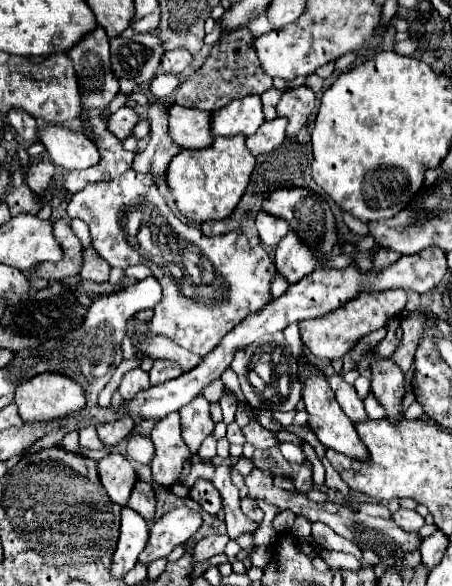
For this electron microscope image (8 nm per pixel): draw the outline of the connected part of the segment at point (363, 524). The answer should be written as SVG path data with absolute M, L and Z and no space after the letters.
M256 468L256 476L254 476L254 470L252 470L252 476L246 478L246 484L248 484L248 498L262 498L262 500L278 506L280 510L288 508L296 516L304 516L310 522L324 522L336 534L340 534L342 538L354 542L362 550L376 552L384 560L404 558L408 552L418 550L420 544L422 544L422 540L424 540L418 532L406 532L406 530L402 530L394 522L390 510L384 504L366 502L366 504L358 504L358 506L352 506L350 508L350 506L336 504L336 502L312 502L306 494L302 494L298 490L284 490L284 488L274 486L274 474L272 474L272 470L266 470L266 468Z

